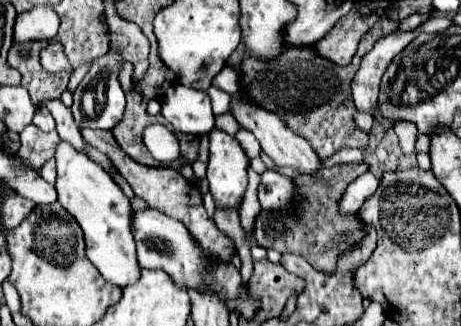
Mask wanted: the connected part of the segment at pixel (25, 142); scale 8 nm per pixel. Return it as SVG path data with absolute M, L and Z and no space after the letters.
M30 124L20 134L20 150L16 152L16 156L30 162L32 168L38 170L46 160L54 156L54 150L58 144L60 144L60 136L56 130L42 132L34 124Z

